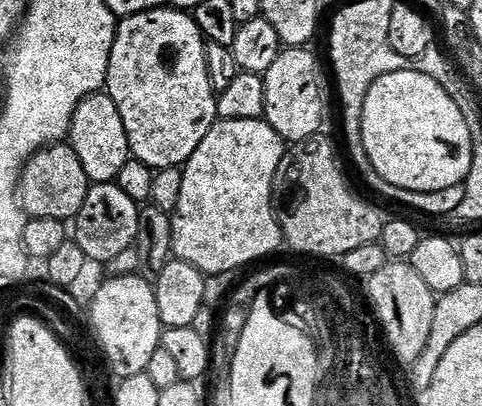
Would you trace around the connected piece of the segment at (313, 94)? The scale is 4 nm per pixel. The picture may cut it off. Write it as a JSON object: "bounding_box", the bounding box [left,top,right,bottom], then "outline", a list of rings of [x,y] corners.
{"bounding_box":[263,47,331,145],"outline":[[[303,47],[282,50],[281,55],[275,57],[275,65],[271,65],[271,69],[267,69],[263,77],[267,89],[264,120],[289,145],[302,143],[304,139],[309,139],[324,128],[321,126],[325,123],[329,95],[331,99],[331,83],[327,78],[326,68],[325,71],[321,68],[320,61],[311,52],[312,50]]]}

